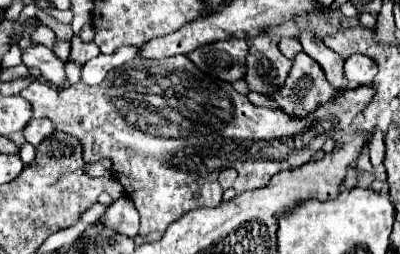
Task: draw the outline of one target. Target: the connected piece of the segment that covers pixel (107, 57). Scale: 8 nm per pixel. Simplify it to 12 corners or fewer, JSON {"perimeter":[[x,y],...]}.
{"perimeter":[[122,46],[84,64],[82,80],[98,84],[108,70],[136,58],[140,46]]}

